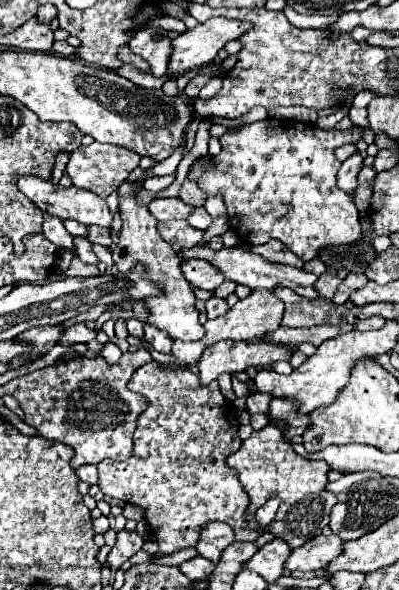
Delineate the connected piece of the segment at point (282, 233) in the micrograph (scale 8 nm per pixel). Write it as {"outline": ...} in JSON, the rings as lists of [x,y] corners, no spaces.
{"outline":[[[266,118],[254,124],[244,124],[220,136],[222,152],[214,156],[216,166],[210,174],[198,180],[198,186],[206,194],[220,192],[224,196],[230,226],[238,232],[242,240],[250,244],[264,244],[270,238],[276,238],[306,262],[312,260],[316,252],[328,244],[350,244],[362,236],[358,208],[352,202],[352,196],[336,186],[336,174],[341,162],[334,156],[334,148],[356,142],[358,138],[358,132],[320,130],[314,128],[314,124],[304,124],[298,120],[276,120],[272,124],[272,118]]]}

